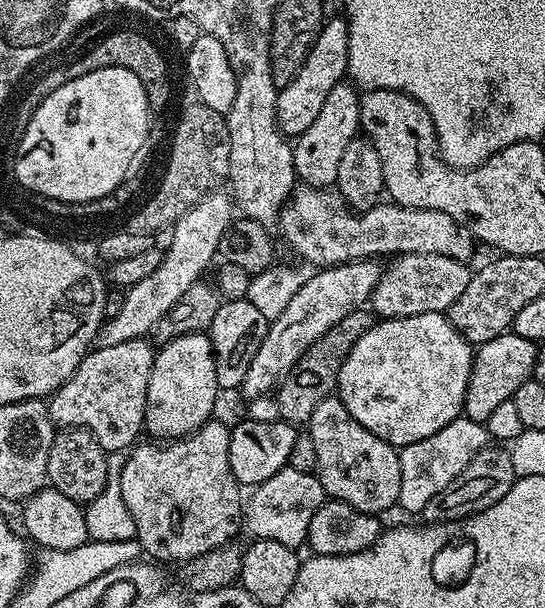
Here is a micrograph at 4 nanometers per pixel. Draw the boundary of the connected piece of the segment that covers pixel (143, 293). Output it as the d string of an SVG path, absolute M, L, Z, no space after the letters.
M215 192L202 198L199 204L192 206L171 227L171 233L168 235L168 237L170 236L169 247L164 247L159 268L155 268L155 272L151 272L151 276L143 276L143 280L139 280L139 284L135 284L125 290L123 309L119 311L119 316L105 318L102 321L101 328L98 330L95 339L97 346L112 348L115 344L123 344L126 340L135 340L136 338L145 338L152 335L156 331L159 320L163 320L163 316L167 316L167 312L171 312L171 308L175 308L175 304L179 304L179 296L183 296L183 292L187 292L187 288L191 288L191 284L202 281L204 274L201 273L209 265L211 265L210 267L214 265L213 257L215 259L218 257L219 240L223 240L223 232L227 232L227 228L235 220L235 206L231 201L230 195L228 193L217 193Z

